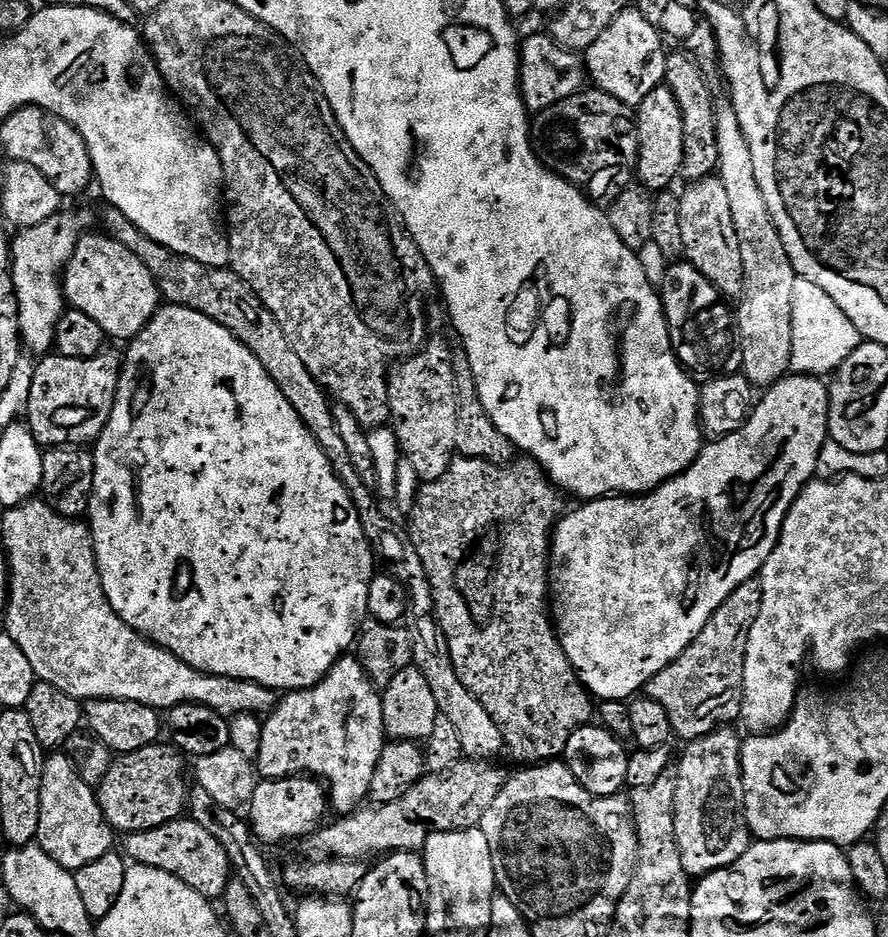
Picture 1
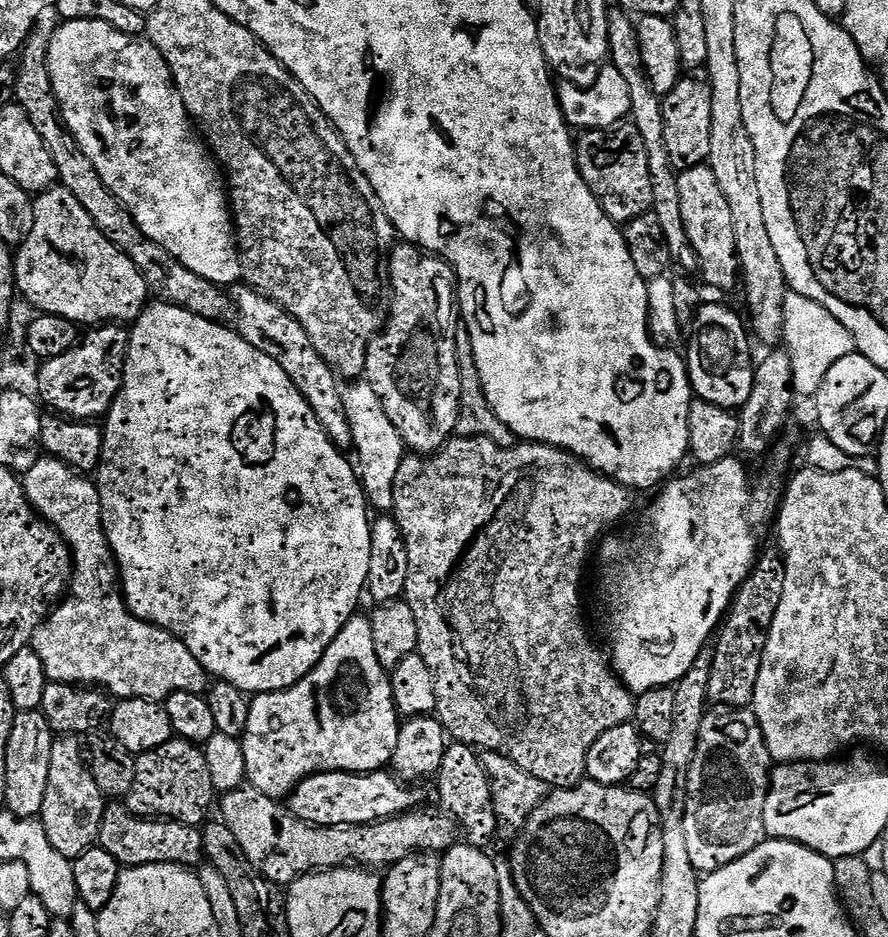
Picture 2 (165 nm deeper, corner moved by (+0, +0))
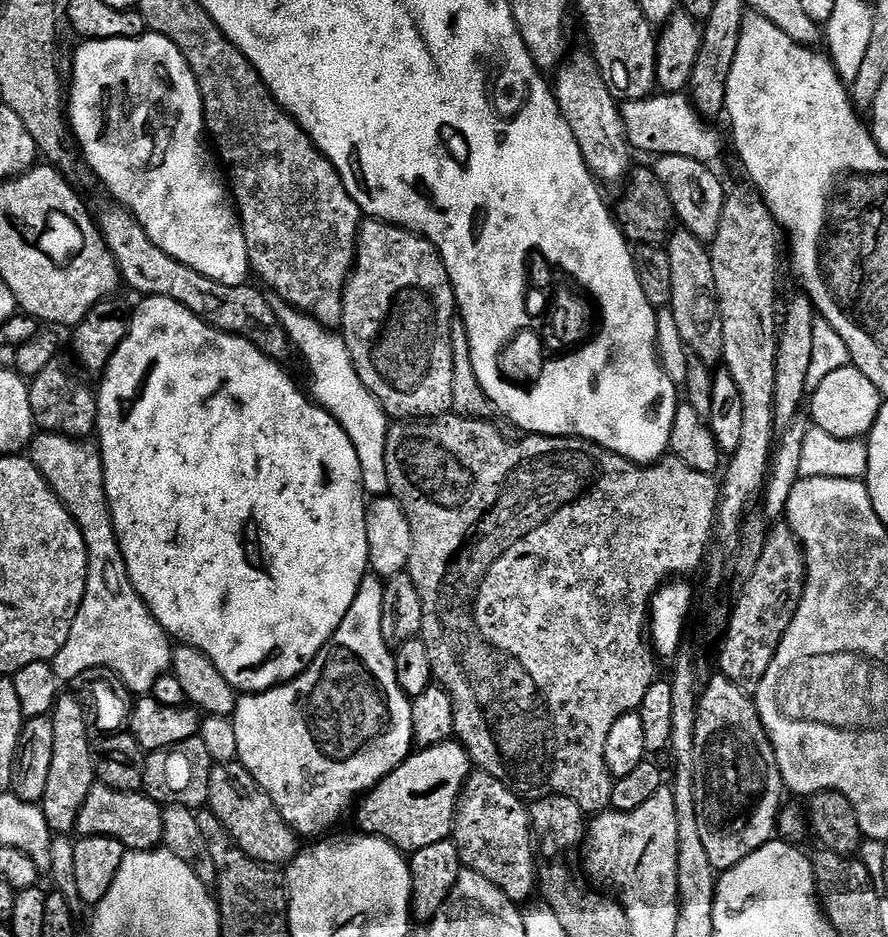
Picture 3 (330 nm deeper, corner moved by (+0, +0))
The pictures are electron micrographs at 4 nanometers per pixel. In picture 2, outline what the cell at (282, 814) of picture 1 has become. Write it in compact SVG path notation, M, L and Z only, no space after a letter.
M391 771L378 772L320 772L317 776L310 776L287 797L286 807L289 812L302 822L312 824L316 828L346 828L361 824L377 824L380 820L391 820L393 816L402 816L417 807L416 796L411 787L405 786Z

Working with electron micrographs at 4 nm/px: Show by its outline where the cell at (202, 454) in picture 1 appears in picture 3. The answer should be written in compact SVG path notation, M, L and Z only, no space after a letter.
M150 296L139 301L140 309L130 316L128 333L118 350L108 359L96 397L98 451L104 462L104 489L112 512L116 543L124 555L128 577L137 594L168 633L177 641L190 644L218 666L222 678L240 694L259 694L301 676L328 641L336 635L342 618L358 594L358 586L369 571L366 518L369 501L364 488L363 468L354 442L333 416L320 407L292 381L279 359L263 352L246 338L211 328L185 304L170 298Z

